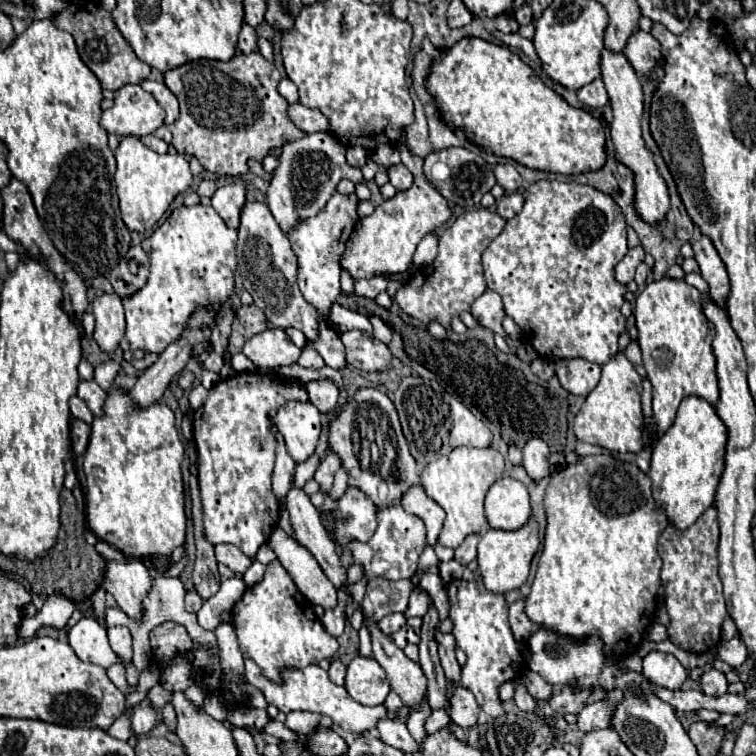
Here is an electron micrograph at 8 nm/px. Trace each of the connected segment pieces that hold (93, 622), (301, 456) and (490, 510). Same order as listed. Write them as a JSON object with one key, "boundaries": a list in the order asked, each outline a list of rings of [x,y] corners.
{"boundaries":[[[[81,619],[69,631],[69,645],[73,647],[73,651],[81,661],[95,663],[103,669],[121,663],[121,657],[109,645],[107,629],[101,627],[97,619]]],[[[287,401],[277,409],[275,423],[297,463],[313,455],[317,437],[321,433],[321,419],[319,409],[309,401]]],[[[511,477],[495,481],[485,497],[485,517],[491,529],[515,531],[523,527],[531,517],[529,493],[525,485]]]]}

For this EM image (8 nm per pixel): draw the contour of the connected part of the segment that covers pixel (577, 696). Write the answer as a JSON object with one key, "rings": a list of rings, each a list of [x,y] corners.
{"rings":[[[565,687],[563,691],[551,695],[549,705],[551,705],[551,709],[553,709],[555,713],[559,713],[559,715],[565,715],[565,713],[577,715],[577,713],[585,707],[585,701],[587,701],[589,693],[591,693],[591,691],[579,691],[579,693],[573,693],[569,687]]]}

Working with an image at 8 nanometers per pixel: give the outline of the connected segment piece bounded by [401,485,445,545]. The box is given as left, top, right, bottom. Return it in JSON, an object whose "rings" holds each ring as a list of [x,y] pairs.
{"rings":[[[415,485],[415,487],[411,487],[411,491],[407,491],[407,495],[403,495],[401,505],[407,513],[413,513],[425,521],[427,543],[435,545],[437,535],[445,521],[445,511],[439,507],[439,503],[435,503],[431,497],[427,497],[427,493],[423,491],[423,485]]]}

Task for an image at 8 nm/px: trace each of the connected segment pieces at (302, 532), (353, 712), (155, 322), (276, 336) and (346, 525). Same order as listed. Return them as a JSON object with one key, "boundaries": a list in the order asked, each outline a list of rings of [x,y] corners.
{"boundaries":[[[[291,481],[291,489],[287,493],[287,511],[291,527],[295,531],[295,539],[315,555],[335,587],[347,585],[347,569],[339,561],[329,533],[321,525],[319,511],[309,501],[309,495],[295,485],[295,481]]],[[[247,659],[245,661],[245,679],[255,685],[265,699],[269,701],[269,705],[275,705],[279,711],[289,713],[289,711],[313,711],[313,713],[321,713],[327,715],[333,725],[339,725],[347,731],[353,733],[365,733],[369,729],[375,729],[375,723],[379,723],[379,719],[387,717],[387,707],[385,705],[377,705],[377,707],[367,707],[357,703],[347,691],[345,687],[335,685],[327,671],[323,671],[319,665],[309,665],[305,669],[285,669],[283,671],[283,683],[271,683],[261,675],[261,669]]],[[[179,207],[173,209],[171,215],[163,221],[163,225],[141,245],[149,253],[151,261],[151,273],[147,283],[135,291],[135,295],[123,297],[123,307],[127,315],[127,333],[121,341],[121,349],[135,351],[141,349],[145,353],[163,353],[169,343],[179,339],[183,331],[189,325],[189,317],[197,309],[213,309],[215,313],[221,311],[223,303],[233,295],[235,291],[235,243],[237,243],[237,231],[229,229],[223,219],[213,211],[213,207]]],[[[279,327],[265,329],[259,335],[253,335],[245,347],[243,353],[259,367],[279,367],[279,365],[291,365],[297,363],[301,349],[287,337],[287,333]]],[[[347,487],[339,501],[327,497],[321,511],[335,511],[335,535],[345,553],[349,553],[347,545],[351,539],[367,541],[377,525],[375,503],[371,503],[371,499],[357,487]]]]}

